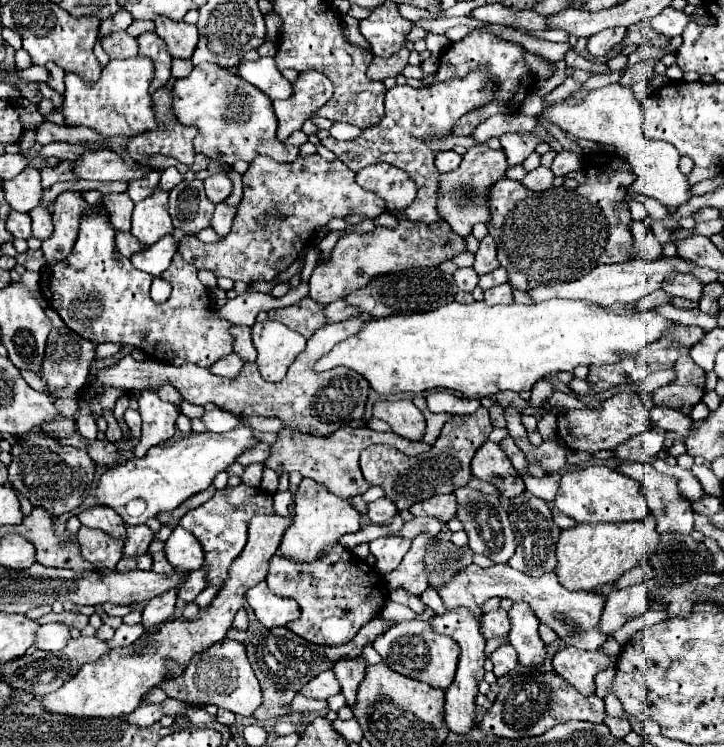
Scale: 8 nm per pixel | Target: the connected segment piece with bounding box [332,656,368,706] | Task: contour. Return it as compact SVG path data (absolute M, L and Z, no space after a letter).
M362 656L358 658L348 658L348 660L338 660L338 664L334 664L334 674L340 680L342 686L342 694L346 696L348 706L354 704L354 692L358 688L358 684L364 680L366 674L366 662Z

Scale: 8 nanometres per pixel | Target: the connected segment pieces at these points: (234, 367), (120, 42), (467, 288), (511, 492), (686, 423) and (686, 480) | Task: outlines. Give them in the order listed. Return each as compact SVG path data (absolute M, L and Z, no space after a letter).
M232 352L232 354L224 356L222 360L218 360L216 364L212 364L212 366L210 366L210 372L216 374L216 376L234 378L234 376L238 376L238 372L240 372L242 366L244 366L242 360L238 360L238 356L234 356L234 352Z
M118 32L118 34L106 36L100 42L102 42L102 48L106 50L106 54L112 60L124 60L124 58L132 58L132 56L138 54L136 38L128 36L126 32Z
M458 268L454 272L454 280L456 280L456 286L464 292L472 292L476 286L478 286L478 274L472 270L472 268Z
M484 442L472 458L472 476L498 488L500 498L514 498L524 492L524 482L512 468L506 454L494 442Z
M654 406L650 410L650 416L652 416L654 426L664 428L666 432L674 432L678 436L678 440L684 440L686 432L690 432L690 426L692 426L692 420L686 414L672 410L672 408Z
M656 460L654 468L662 474L668 474L672 478L678 480L678 490L682 490L682 494L686 494L686 498L690 500L698 500L698 496L704 494L698 478L692 474L692 470L682 470L680 466L670 466L666 464L666 460Z

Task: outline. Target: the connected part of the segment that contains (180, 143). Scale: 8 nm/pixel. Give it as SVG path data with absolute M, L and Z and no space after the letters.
M160 88L158 92L154 92L152 100L154 100L154 118L156 118L156 122L160 124L160 128L158 128L158 130L144 132L144 134L134 136L134 138L128 138L128 142L126 142L126 146L124 146L126 152L128 152L136 162L142 162L144 158L148 158L148 156L152 156L152 154L160 154L160 156L172 156L172 158L176 158L176 160L192 166L194 156L196 156L194 144L192 144L192 140L194 140L194 136L196 136L196 128L194 128L194 126L182 126L182 124L172 116L172 112L170 112L172 94L170 94L168 88Z

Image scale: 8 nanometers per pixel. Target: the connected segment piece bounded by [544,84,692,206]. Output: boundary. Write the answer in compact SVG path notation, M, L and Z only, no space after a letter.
M610 84L600 90L590 90L580 104L570 104L562 100L556 102L556 106L552 106L550 110L546 110L544 116L556 126L560 126L564 132L580 140L592 140L596 144L616 146L616 152L626 156L626 160L630 162L636 174L636 180L631 185L632 192L654 198L664 206L682 206L692 198L690 182L678 168L680 162L678 150L664 140L652 140L644 136L642 110L630 88L624 88L620 84Z

